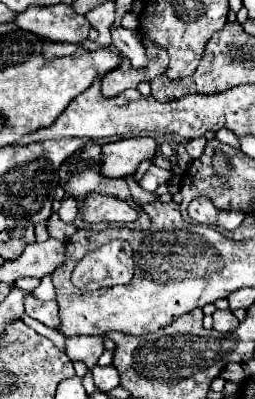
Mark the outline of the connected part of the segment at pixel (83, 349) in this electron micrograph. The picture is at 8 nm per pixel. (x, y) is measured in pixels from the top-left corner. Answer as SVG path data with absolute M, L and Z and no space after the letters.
M69 337L67 355L71 361L83 361L89 369L97 365L97 359L103 355L105 345L103 337Z

